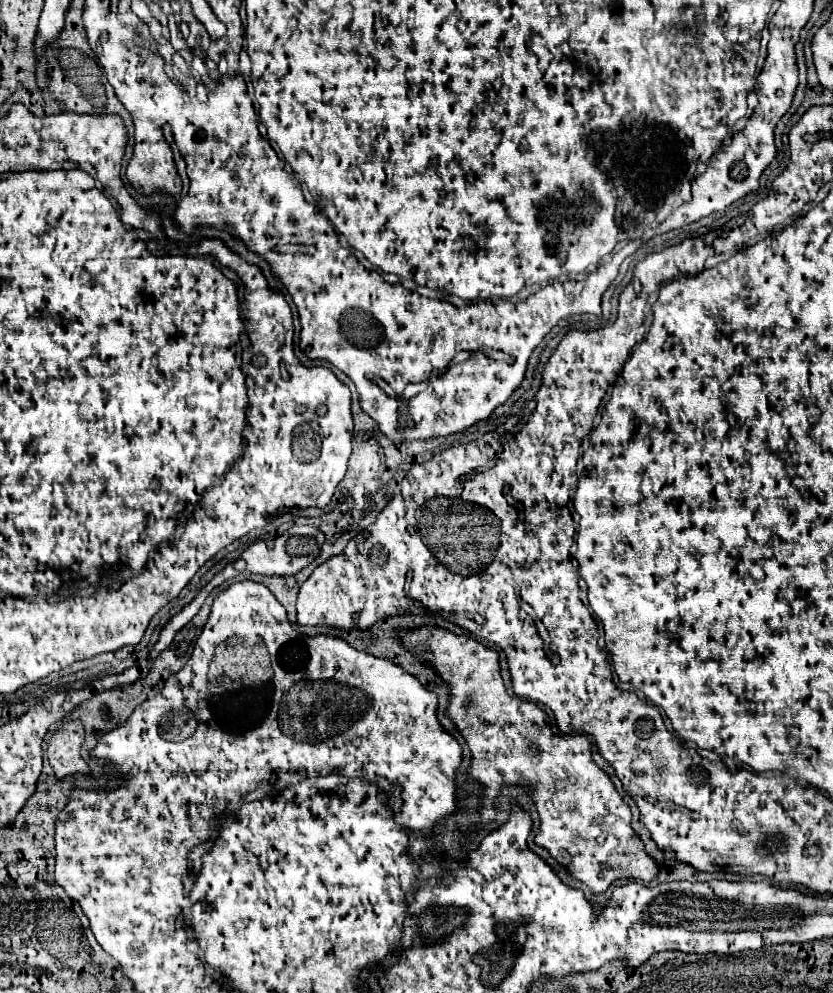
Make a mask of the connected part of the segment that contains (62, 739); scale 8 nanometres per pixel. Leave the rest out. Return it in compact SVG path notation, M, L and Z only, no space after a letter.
M65 720L57 730L49 734L47 758L55 772L55 778L63 780L75 774L89 776L91 770L81 756L81 746L85 742L85 728L81 720Z

